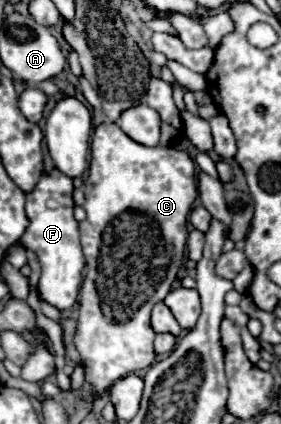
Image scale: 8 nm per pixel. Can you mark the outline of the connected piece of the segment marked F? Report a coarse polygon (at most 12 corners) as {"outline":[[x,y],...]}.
{"outline":[[72,178],[26,194],[20,244],[38,254],[38,298],[76,304],[84,254]]}

